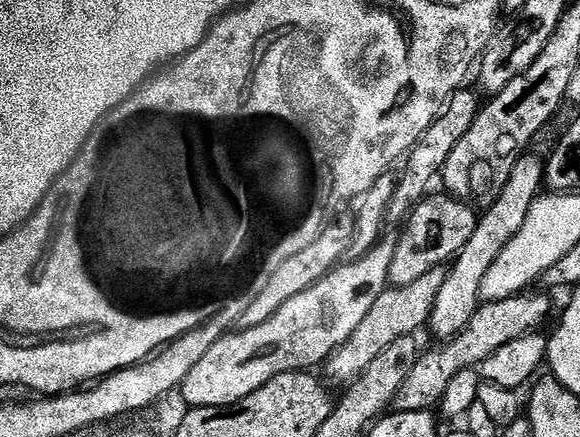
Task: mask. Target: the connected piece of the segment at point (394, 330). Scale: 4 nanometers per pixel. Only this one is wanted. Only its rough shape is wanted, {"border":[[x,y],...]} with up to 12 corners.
{"border":[[440,267],[388,288],[325,362],[351,383],[393,343],[428,324]]}

